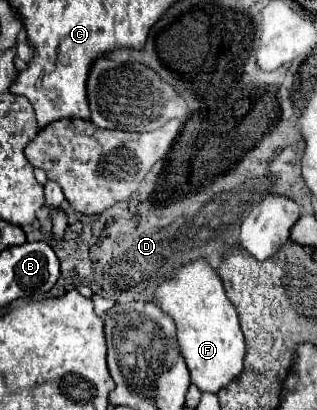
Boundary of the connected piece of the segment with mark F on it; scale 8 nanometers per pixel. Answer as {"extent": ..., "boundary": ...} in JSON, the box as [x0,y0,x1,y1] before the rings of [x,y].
{"extent":[155,259,245,393],"boundary":[[[195,259],[175,267],[171,277],[155,289],[155,303],[175,321],[177,345],[187,361],[191,381],[201,391],[217,393],[227,385],[227,381],[233,381],[237,375],[241,375],[245,343],[239,329],[237,311],[225,295],[217,271],[205,259]]]}

